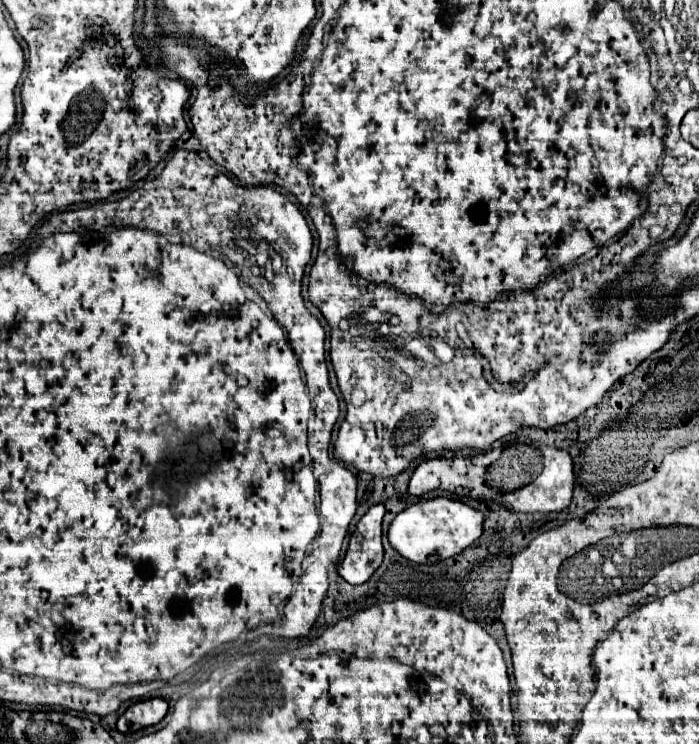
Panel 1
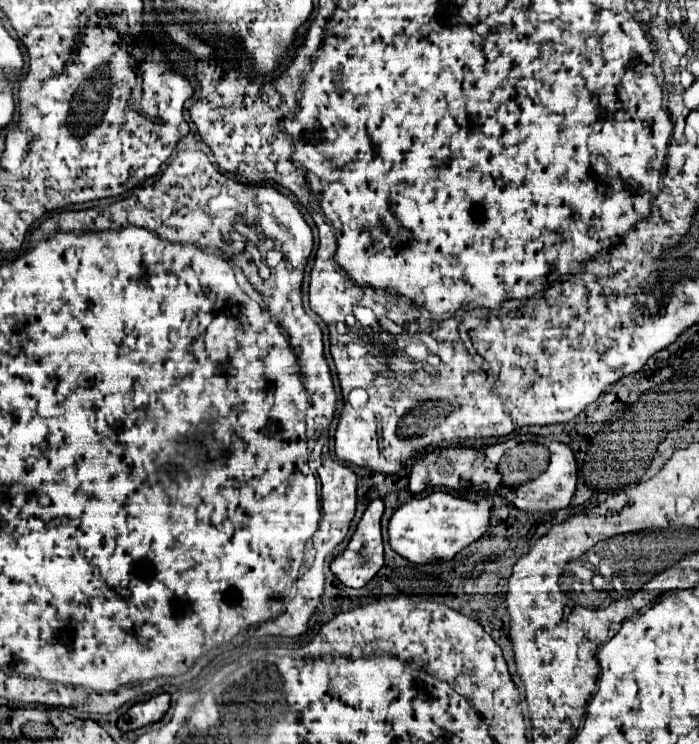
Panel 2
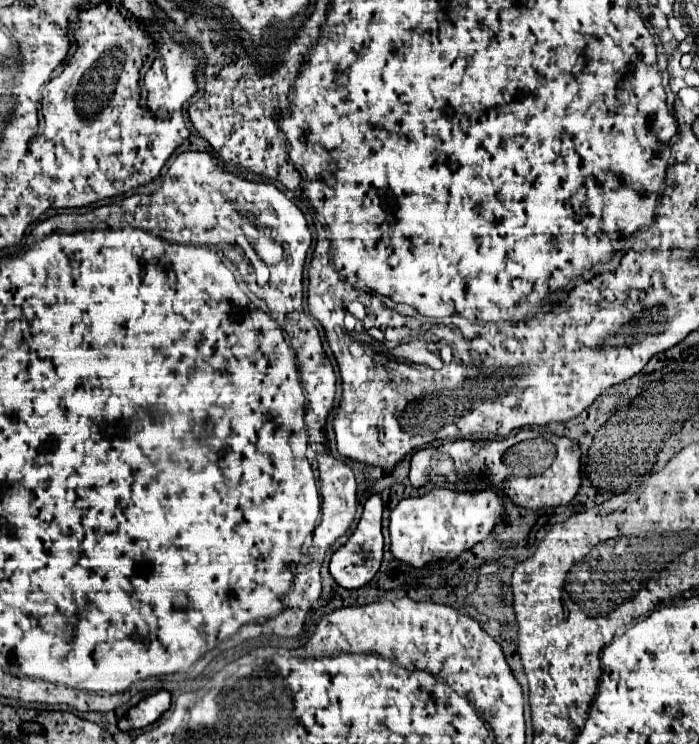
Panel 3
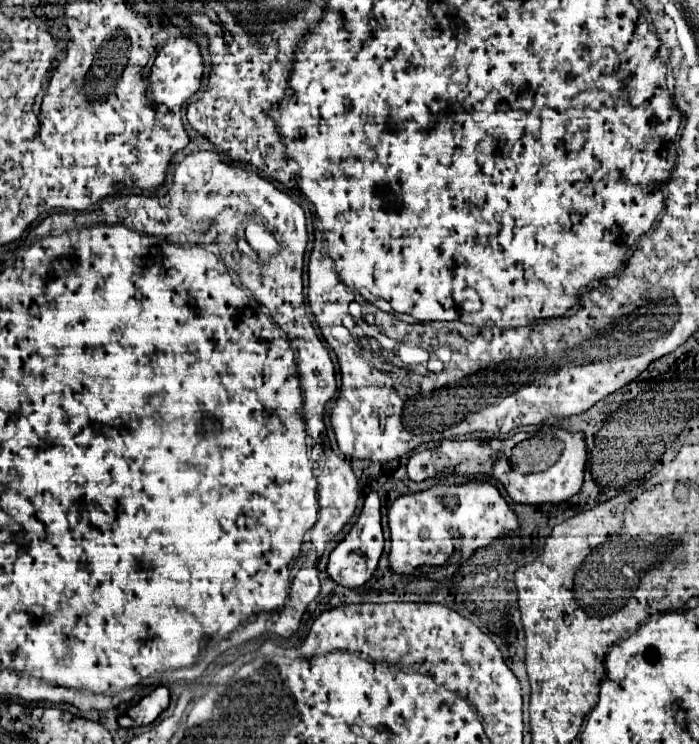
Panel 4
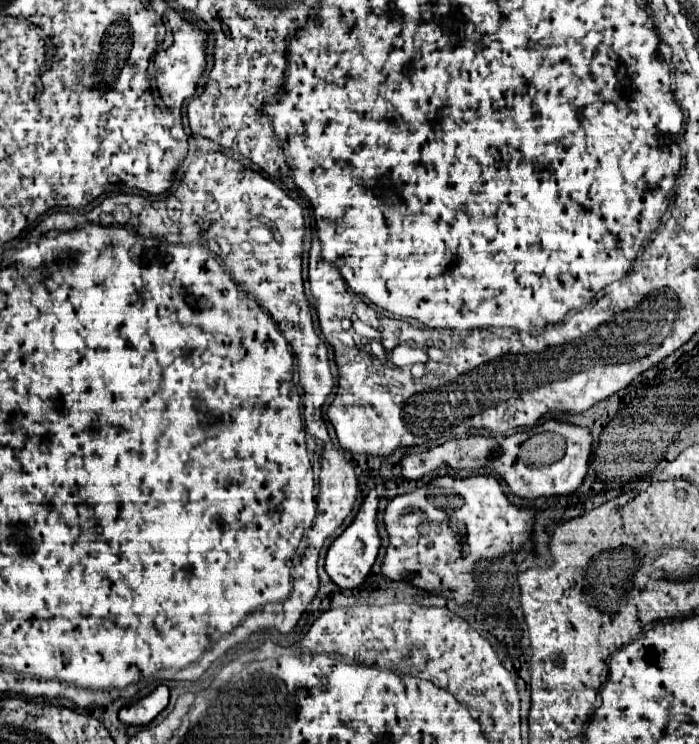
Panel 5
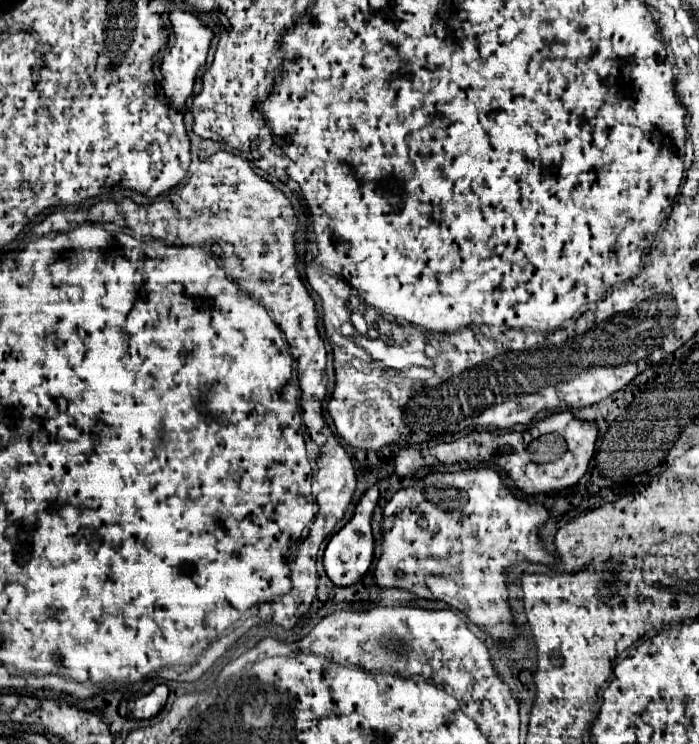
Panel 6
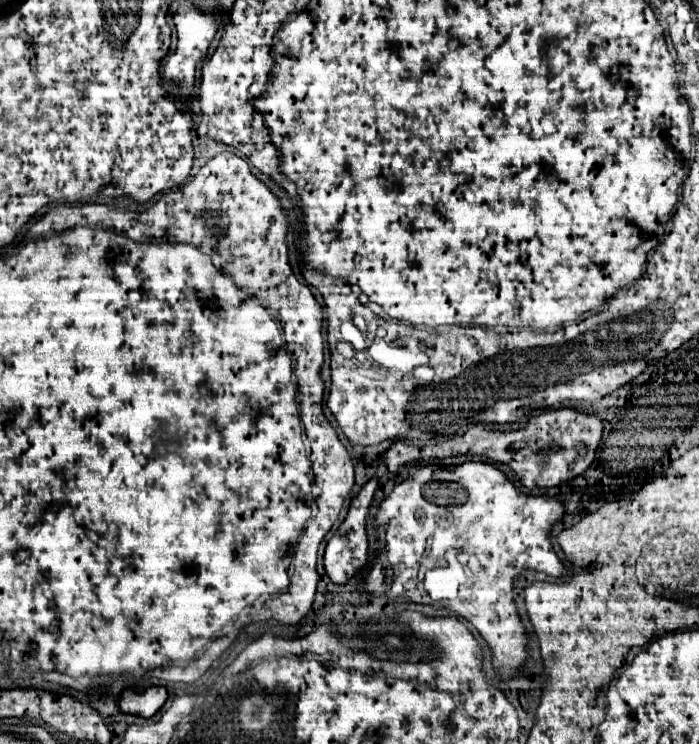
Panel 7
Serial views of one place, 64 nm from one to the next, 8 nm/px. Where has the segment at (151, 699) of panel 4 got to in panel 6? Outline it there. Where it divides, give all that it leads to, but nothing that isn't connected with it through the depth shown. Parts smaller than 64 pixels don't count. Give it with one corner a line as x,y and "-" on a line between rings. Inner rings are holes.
160,684
150,694
142,696
138,700
122,702
120,704
120,716
124,716
124,718
136,718
136,720
154,718
164,708
166,700
168,700
168,686

